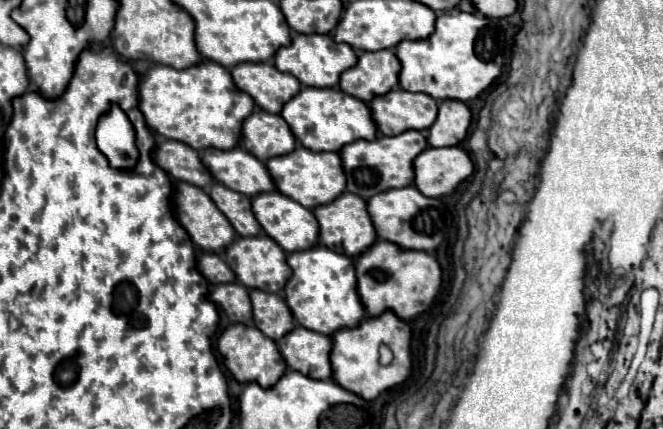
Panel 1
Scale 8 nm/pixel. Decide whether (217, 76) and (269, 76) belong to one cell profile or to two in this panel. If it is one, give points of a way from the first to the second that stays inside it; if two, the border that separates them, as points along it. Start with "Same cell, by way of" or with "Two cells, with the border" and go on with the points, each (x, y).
Two cells, with the border (229, 69), (237, 89), (250, 95), (255, 102), (256, 108)

